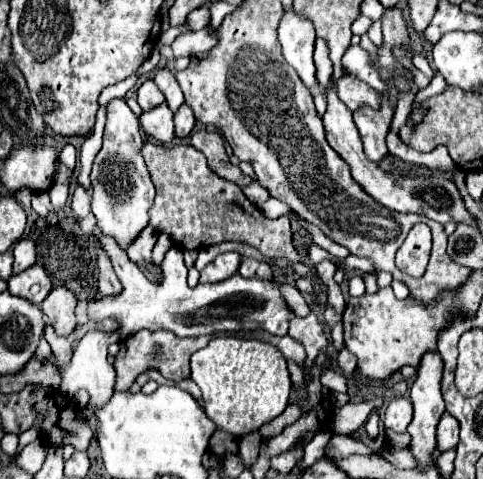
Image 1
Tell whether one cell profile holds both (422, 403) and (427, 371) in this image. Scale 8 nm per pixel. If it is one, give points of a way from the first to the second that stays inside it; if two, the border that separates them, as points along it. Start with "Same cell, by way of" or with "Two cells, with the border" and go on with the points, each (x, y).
Same cell, by way of (424, 404)

